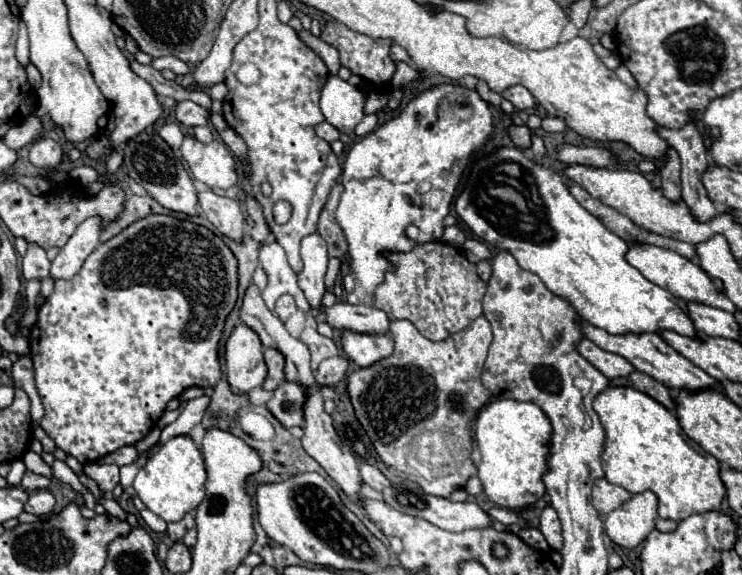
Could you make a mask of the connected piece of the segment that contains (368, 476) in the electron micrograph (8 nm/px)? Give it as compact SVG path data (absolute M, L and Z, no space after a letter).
M363 464L363 466L361 466L361 476L363 476L365 484L369 484L371 488L375 488L377 492L381 492L381 490L387 488L387 486L391 486L391 482L383 476L383 472L381 472L377 466Z

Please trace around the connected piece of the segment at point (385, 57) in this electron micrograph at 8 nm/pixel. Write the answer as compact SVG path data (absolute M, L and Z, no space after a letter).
M329 22L323 32L321 32L321 38L325 42L329 42L333 48L339 50L341 54L341 66L347 66L353 74L359 74L361 78L373 82L375 86L379 88L385 88L395 72L395 62L389 58L389 48L391 48L391 40L375 40L375 38L369 38L365 34L359 34L359 32L353 32L349 30L345 24L341 22Z

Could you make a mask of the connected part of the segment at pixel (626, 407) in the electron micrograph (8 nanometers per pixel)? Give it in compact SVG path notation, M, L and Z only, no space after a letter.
M609 386L595 398L593 408L599 414L599 420L605 428L605 446L601 452L601 464L605 478L611 484L625 488L631 494L639 494L645 490L655 492L659 498L659 516L675 522L681 522L691 514L719 510L725 498L725 484L719 476L721 464L717 458L707 454L681 430L679 420L673 412L669 412L663 404L631 386L613 386L613 388Z

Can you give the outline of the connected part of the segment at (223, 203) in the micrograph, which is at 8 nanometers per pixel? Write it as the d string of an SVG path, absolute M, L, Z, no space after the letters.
M213 190L199 192L199 208L205 218L225 236L233 240L241 240L245 232L245 216L237 200L227 196L219 196Z

